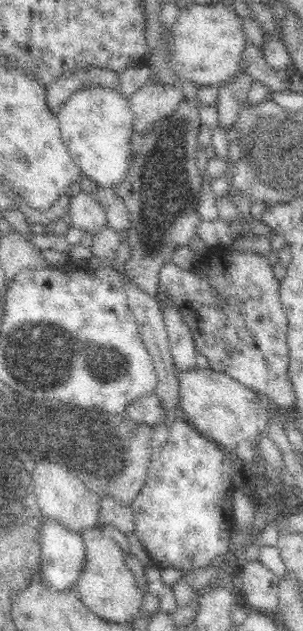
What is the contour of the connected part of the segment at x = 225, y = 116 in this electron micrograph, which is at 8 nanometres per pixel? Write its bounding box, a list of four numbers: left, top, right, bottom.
[217,71,253,128]

